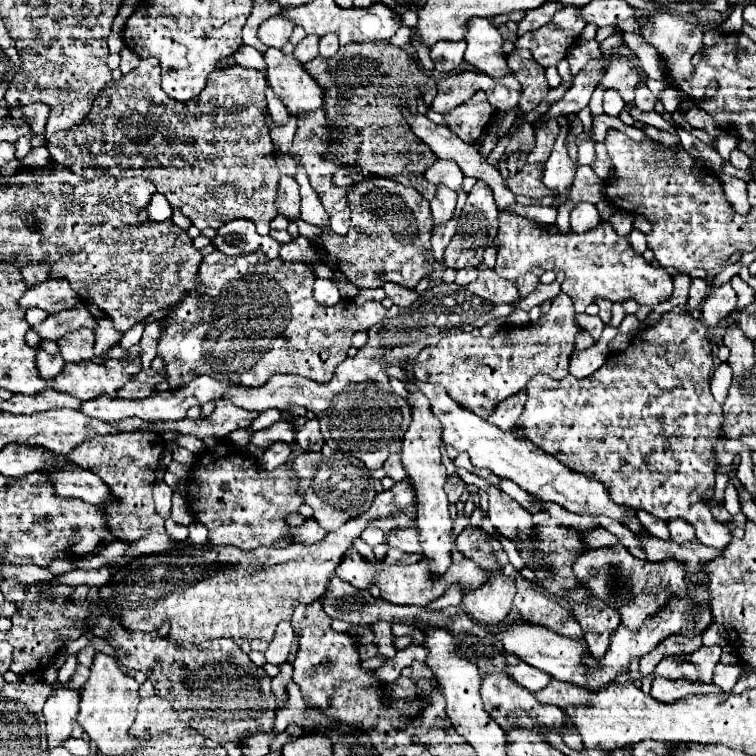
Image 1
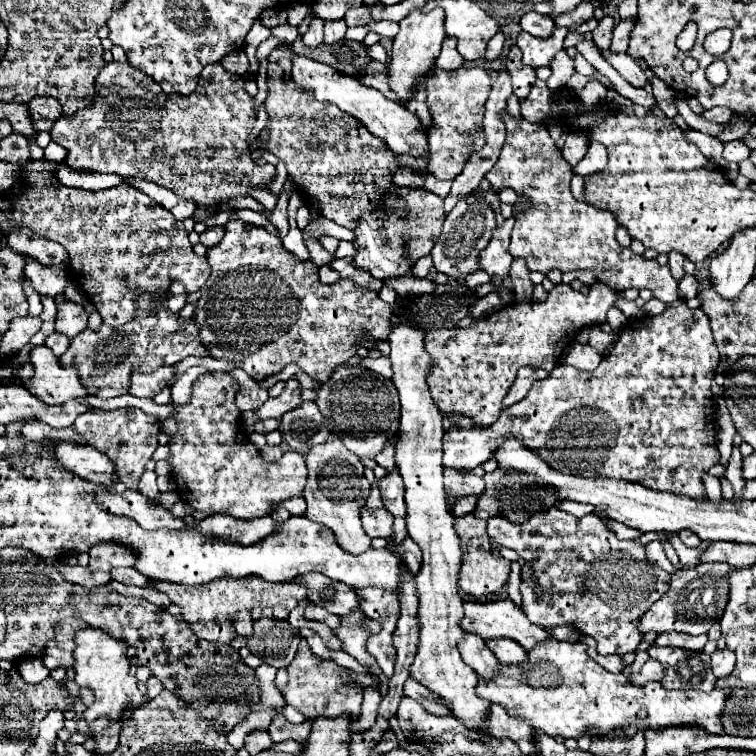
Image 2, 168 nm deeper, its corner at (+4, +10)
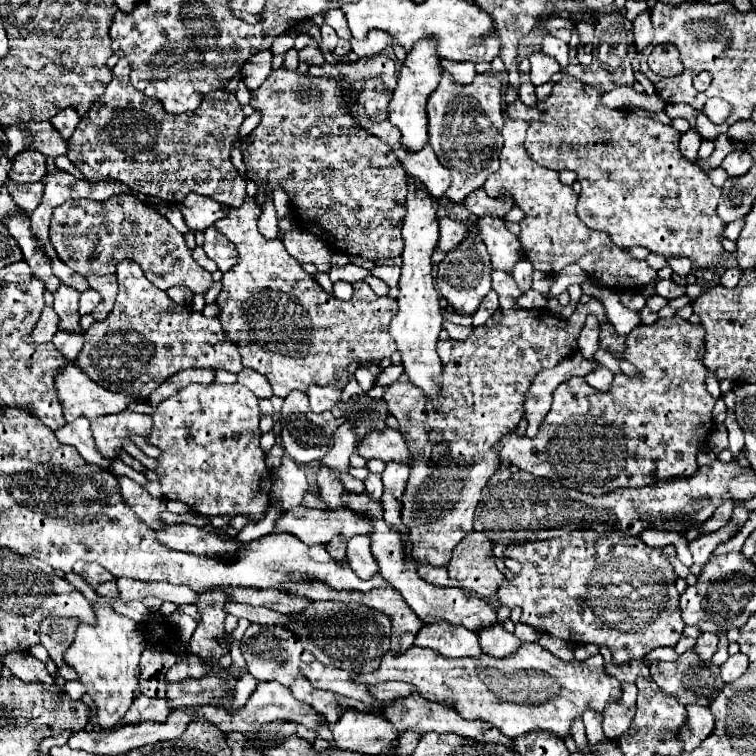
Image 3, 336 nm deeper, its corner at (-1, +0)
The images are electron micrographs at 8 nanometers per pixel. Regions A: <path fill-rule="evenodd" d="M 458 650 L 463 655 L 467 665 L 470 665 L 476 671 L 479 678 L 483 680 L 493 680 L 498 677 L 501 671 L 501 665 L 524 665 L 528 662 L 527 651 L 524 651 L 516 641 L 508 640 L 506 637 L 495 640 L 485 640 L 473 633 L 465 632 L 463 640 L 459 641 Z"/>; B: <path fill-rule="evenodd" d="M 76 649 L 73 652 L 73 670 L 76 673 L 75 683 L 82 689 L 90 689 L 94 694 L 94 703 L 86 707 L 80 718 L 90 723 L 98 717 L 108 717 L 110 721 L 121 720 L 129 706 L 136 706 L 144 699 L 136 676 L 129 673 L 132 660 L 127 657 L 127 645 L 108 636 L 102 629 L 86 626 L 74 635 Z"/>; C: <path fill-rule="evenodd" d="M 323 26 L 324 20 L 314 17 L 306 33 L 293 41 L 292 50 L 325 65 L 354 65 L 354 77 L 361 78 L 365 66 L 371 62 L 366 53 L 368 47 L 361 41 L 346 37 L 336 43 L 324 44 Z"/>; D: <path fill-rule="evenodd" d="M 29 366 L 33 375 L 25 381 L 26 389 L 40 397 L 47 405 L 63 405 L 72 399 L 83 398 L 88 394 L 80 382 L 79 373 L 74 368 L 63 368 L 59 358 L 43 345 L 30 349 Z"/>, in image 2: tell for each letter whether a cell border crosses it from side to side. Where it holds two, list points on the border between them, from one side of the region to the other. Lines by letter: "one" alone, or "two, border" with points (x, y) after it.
A: two, border (485, 640), (485, 645), (501, 664)
B: one
C: two, border (301, 37), (301, 40), (310, 47), (322, 43)
D: one

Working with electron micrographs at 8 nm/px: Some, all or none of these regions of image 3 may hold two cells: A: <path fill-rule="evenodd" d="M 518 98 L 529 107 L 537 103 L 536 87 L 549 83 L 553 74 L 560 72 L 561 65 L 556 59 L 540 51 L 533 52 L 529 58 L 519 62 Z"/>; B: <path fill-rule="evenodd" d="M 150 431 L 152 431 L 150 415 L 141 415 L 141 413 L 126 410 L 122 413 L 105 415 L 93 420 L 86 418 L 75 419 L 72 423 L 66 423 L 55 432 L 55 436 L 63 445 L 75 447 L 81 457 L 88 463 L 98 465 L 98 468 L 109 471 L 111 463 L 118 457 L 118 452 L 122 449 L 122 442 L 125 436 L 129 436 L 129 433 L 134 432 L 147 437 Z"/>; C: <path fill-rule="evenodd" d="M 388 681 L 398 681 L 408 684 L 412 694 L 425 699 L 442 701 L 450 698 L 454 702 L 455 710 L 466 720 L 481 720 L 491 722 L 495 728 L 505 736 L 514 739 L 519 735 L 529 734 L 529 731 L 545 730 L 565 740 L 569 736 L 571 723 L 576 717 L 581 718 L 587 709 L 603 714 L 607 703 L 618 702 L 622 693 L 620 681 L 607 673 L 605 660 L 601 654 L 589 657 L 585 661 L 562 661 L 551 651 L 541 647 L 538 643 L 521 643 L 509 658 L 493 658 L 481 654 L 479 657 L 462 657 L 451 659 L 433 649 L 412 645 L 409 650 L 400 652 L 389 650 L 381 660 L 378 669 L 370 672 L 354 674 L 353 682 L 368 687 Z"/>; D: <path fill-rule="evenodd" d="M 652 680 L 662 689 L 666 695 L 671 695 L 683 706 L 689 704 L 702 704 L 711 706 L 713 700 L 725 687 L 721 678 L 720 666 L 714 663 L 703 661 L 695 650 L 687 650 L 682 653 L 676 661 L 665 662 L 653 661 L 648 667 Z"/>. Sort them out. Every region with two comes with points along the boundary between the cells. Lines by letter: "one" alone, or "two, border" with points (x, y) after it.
A: two, border (528, 58), (529, 79), (535, 88)
B: two, border (90, 420), (89, 427), (96, 448), (112, 460)
C: one
D: one

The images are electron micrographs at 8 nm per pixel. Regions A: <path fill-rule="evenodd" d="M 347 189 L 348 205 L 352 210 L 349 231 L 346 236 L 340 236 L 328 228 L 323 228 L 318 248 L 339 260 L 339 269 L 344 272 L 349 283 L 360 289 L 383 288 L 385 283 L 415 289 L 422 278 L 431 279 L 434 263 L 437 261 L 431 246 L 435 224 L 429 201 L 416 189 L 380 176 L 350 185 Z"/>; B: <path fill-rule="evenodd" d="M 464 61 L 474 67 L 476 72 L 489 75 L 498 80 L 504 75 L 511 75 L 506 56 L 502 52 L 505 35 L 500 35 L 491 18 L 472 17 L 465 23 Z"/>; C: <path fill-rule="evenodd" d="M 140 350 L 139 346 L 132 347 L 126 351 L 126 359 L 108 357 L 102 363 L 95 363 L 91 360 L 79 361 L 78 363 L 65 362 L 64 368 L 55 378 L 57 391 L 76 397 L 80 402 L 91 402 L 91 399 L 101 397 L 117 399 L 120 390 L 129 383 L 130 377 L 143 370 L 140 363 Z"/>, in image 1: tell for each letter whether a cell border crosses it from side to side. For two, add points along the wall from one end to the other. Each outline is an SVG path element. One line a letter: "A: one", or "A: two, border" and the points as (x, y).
A: one
B: one
C: one

